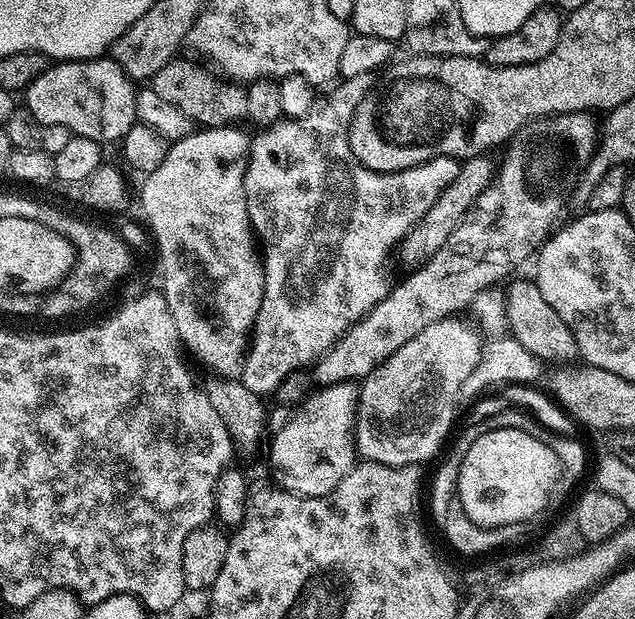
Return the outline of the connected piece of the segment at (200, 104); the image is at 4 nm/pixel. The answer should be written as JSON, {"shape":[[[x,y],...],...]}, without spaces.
{"shape":[[[180,57],[172,61],[150,80],[150,85],[162,101],[170,101],[177,109],[182,109],[186,117],[192,120],[193,124],[205,127],[227,127],[239,124],[248,114],[246,109],[247,90],[241,84],[226,82],[220,79],[216,81],[208,72],[199,71],[192,64],[183,63]]]}

